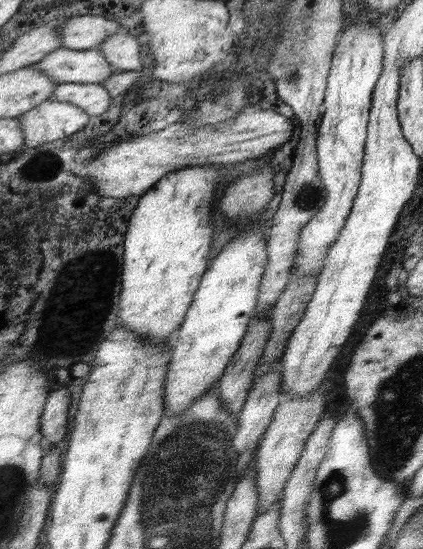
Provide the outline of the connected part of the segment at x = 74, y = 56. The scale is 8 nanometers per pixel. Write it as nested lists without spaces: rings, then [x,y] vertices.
[[[62,47],[42,58],[35,67],[58,84],[101,84],[116,71],[97,48],[73,50]]]

